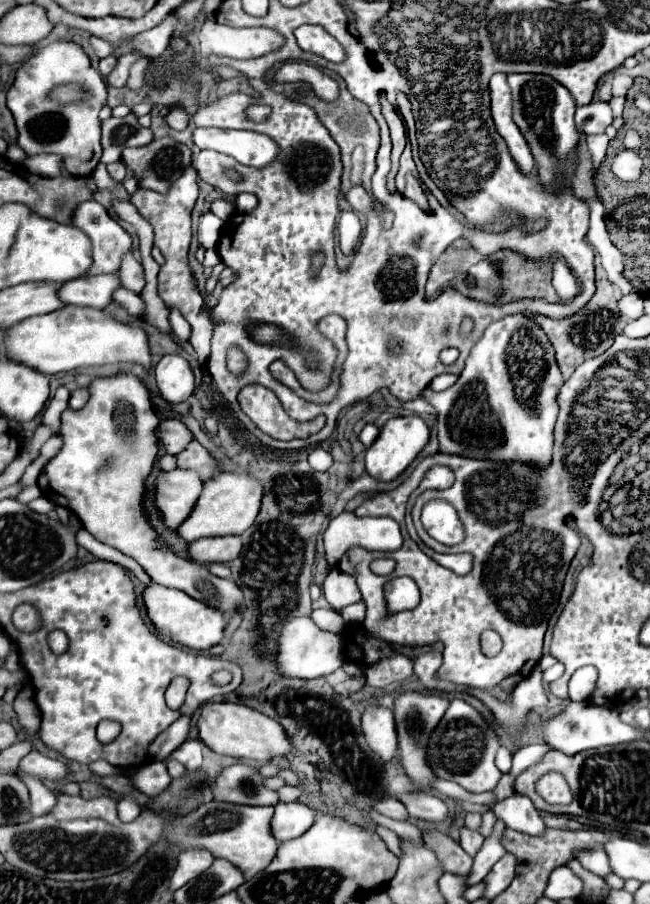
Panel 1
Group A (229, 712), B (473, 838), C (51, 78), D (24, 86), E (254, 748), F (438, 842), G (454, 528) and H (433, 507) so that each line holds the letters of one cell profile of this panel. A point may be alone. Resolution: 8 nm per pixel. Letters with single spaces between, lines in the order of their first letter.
A E
B
C D
F
G H

